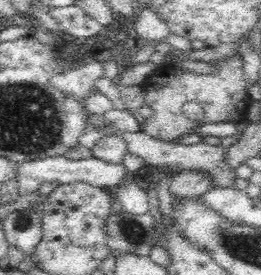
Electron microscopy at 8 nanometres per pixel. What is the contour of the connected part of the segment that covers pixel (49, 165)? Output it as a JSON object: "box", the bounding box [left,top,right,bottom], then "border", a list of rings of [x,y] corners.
{"box":[16,156,136,199],"border":[[[53,156],[48,158],[39,158],[28,162],[19,163],[20,166],[16,169],[17,182],[17,199],[31,192],[37,192],[39,187],[45,183],[71,184],[75,182],[83,182],[93,187],[101,189],[113,189],[119,187],[136,175],[125,169],[122,163],[109,163],[102,159],[92,156],[85,159],[68,159],[65,156]]]}

